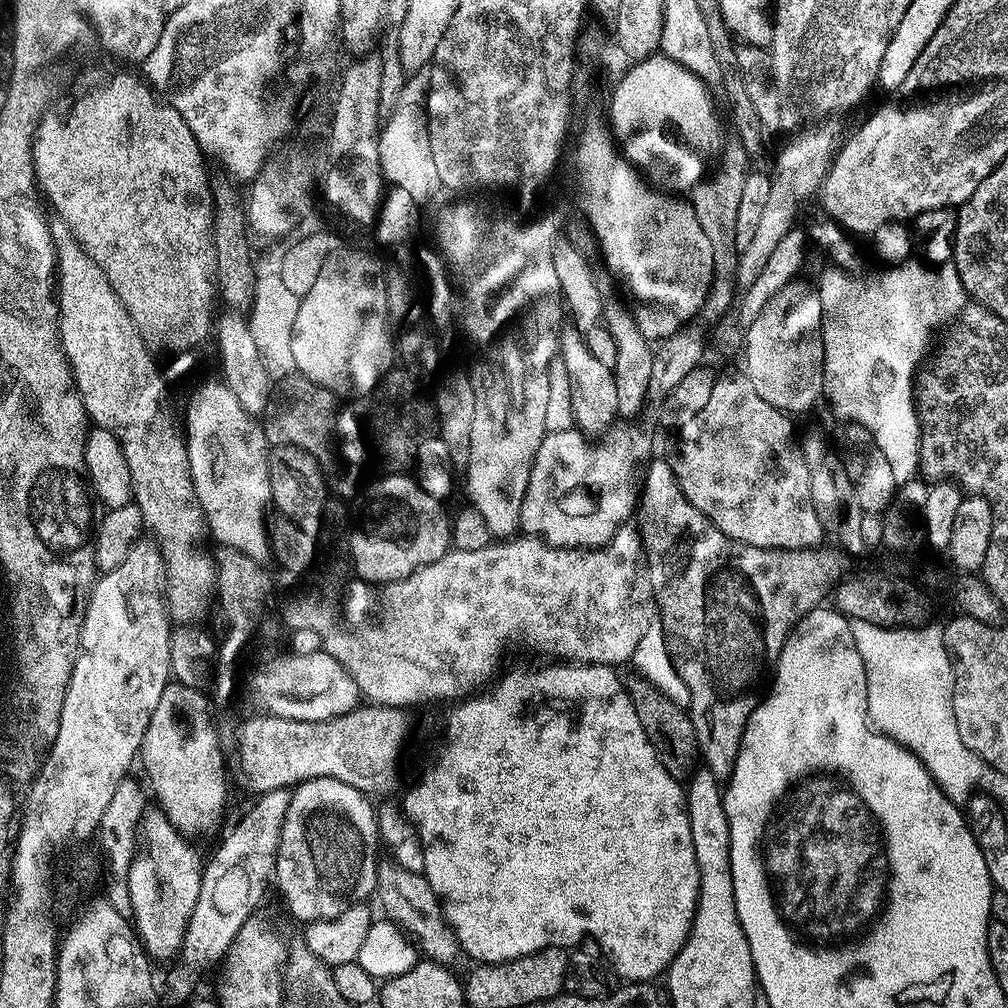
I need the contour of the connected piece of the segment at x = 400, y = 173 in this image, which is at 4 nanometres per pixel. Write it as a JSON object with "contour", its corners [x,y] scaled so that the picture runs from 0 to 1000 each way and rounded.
{"contour":[[[420,67],[419,69],[408,72],[408,74],[406,74],[404,78],[402,78],[401,88],[399,89],[399,93],[395,97],[395,105],[391,109],[391,113],[387,113],[387,117],[383,120],[380,120],[379,126],[376,129],[377,140],[375,141],[375,153],[377,154],[377,164],[379,165],[379,169],[381,170],[382,180],[384,180],[386,184],[399,186],[404,189],[404,191],[409,192],[412,198],[416,200],[422,200],[422,198],[427,197],[433,189],[438,189],[438,187],[437,178],[435,177],[435,169],[431,165],[431,152],[427,150],[427,129],[425,128],[425,82],[427,81],[428,76],[428,70],[426,70],[425,67]]]}

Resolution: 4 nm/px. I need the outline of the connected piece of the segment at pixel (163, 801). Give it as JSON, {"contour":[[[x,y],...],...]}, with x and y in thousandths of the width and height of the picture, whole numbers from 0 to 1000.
{"contour":[[[169,677],[166,681],[163,682],[161,685],[161,692],[157,692],[157,700],[153,700],[153,708],[149,708],[149,720],[145,720],[145,728],[144,731],[141,732],[139,745],[137,749],[138,757],[141,759],[143,757],[143,766],[145,769],[147,769],[147,778],[146,781],[149,783],[151,781],[151,786],[153,789],[155,789],[155,794],[157,797],[159,797],[158,805],[164,810],[164,812],[167,813],[168,815],[171,816],[172,821],[175,822],[176,825],[179,826],[180,829],[184,831],[191,831],[190,829],[210,829],[213,827],[214,824],[218,821],[218,816],[222,813],[222,801],[226,798],[226,770],[224,767],[222,767],[222,746],[220,743],[218,743],[218,730],[216,727],[214,727],[214,718],[212,715],[210,715],[210,705],[212,705],[211,699],[208,697],[205,689],[201,687],[197,687],[196,685],[192,685],[188,681],[185,681],[184,679],[177,679],[174,677]]]}

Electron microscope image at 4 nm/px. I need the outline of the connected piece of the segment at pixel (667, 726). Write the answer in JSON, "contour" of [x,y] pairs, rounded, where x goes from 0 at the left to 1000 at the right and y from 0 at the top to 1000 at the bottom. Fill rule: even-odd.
{"contour":[[[634,669],[622,676],[623,690],[629,696],[629,704],[633,708],[633,716],[637,716],[637,724],[645,732],[651,750],[659,763],[673,775],[679,776],[691,765],[696,754],[694,737],[688,724],[686,709],[680,703],[659,690],[649,680]],[[690,757],[692,759],[690,759]]]}

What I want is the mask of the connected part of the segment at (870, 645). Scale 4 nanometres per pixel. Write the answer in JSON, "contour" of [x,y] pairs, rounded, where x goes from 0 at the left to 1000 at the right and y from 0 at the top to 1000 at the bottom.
{"contour":[[[849,617],[845,619],[845,628],[859,665],[861,711],[865,720],[903,743],[938,790],[952,800],[965,789],[964,781],[978,762],[972,751],[954,736],[954,728],[950,728],[944,699],[948,676],[944,654],[937,640],[936,626],[932,622],[921,622],[878,625]]]}

